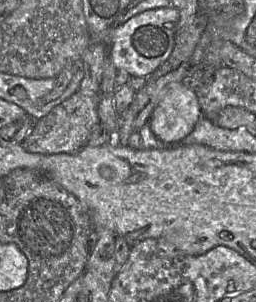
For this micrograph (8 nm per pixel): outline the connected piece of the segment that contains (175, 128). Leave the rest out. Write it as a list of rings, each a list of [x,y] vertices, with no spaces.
[[[183,82],[169,84],[151,113],[148,124],[166,144],[179,144],[191,133],[201,117],[196,93]]]

